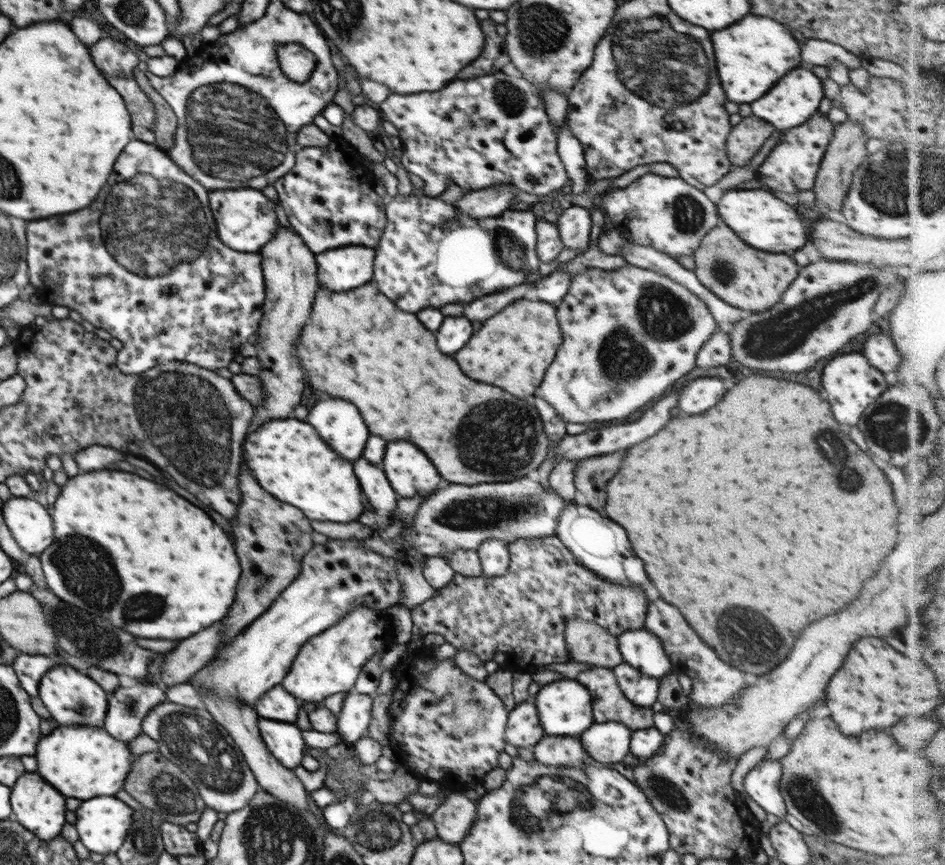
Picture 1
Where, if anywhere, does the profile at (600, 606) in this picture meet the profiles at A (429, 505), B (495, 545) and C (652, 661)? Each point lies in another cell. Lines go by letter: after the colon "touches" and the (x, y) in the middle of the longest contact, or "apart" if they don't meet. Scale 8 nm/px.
A: touches (532, 537)
B: touches (509, 561)
C: touches (630, 629)

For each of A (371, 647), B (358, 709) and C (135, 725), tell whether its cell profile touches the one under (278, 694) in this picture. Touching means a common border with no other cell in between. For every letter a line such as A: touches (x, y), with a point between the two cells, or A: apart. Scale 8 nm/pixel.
A: touches (289, 692)
B: apart
C: apart

